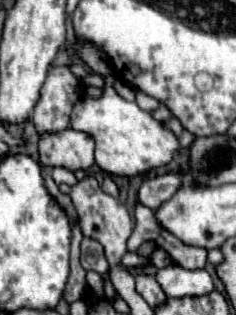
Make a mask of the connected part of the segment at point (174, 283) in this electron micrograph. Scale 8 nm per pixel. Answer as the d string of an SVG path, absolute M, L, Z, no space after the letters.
M166 266L156 272L156 282L162 286L168 298L184 298L184 296L204 296L214 290L212 276L200 270L186 270L182 266Z

